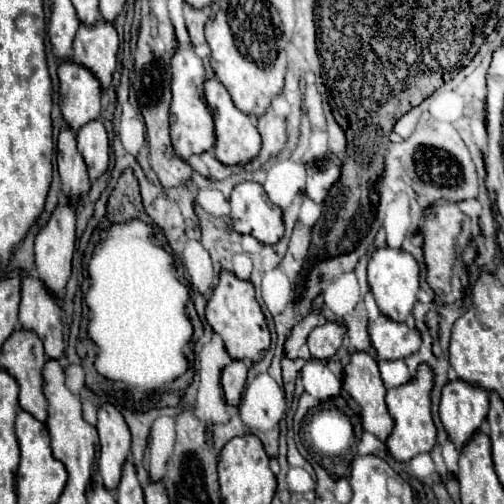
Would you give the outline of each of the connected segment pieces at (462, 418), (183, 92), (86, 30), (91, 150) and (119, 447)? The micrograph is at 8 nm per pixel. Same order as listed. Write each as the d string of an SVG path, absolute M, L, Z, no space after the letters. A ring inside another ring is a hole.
M457 379L443 387L439 417L451 441L463 449L463 441L481 429L489 411L489 397L483 389L471 387L465 381Z
M191 43L177 45L177 51L171 57L171 73L173 73L173 81L171 81L173 101L170 104L171 141L173 141L175 153L183 159L189 159L189 155L209 151L215 145L213 115L211 115L211 109L203 97L205 69L203 69L203 61L195 55Z
M99 19L97 25L79 27L73 43L73 61L91 71L105 91L117 67L117 51L119 39L115 27Z
M91 121L77 133L77 149L83 155L89 177L99 179L109 167L109 139L101 121Z
M109 403L99 409L97 433L101 443L99 475L105 489L115 491L123 473L123 465L131 455L131 433L123 415Z

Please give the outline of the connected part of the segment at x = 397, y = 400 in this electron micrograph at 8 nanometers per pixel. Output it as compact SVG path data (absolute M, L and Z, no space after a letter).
M421 363L409 383L387 391L387 409L395 419L393 433L387 439L387 447L397 461L411 461L415 455L431 451L435 445L435 425L431 417L431 389L433 371L429 365Z

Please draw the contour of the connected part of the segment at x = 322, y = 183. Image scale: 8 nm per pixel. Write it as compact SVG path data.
M327 153L321 159L315 159L307 165L307 189L305 193L321 203L329 193L329 187L341 177L341 159L335 153Z

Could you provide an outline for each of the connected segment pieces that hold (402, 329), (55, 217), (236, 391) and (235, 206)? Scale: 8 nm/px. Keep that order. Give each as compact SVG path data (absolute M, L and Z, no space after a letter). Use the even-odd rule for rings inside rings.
M379 315L369 325L369 337L377 349L379 359L405 359L421 347L421 333L409 329L405 323L391 321L385 315Z
M67 203L57 205L57 209L53 211L51 219L47 221L47 225L39 231L39 235L35 237L35 265L37 265L37 273L39 279L43 281L43 285L47 285L47 289L51 289L51 293L55 293L55 297L63 297L65 293L65 285L71 277L71 261L73 261L73 253L75 253L75 209L69 207Z
M231 361L221 373L221 385L225 391L225 399L229 405L239 405L241 393L247 379L247 367L243 361Z
M243 181L235 185L229 197L231 223L241 235L253 235L261 243L273 245L283 235L283 215L273 205L259 183Z

